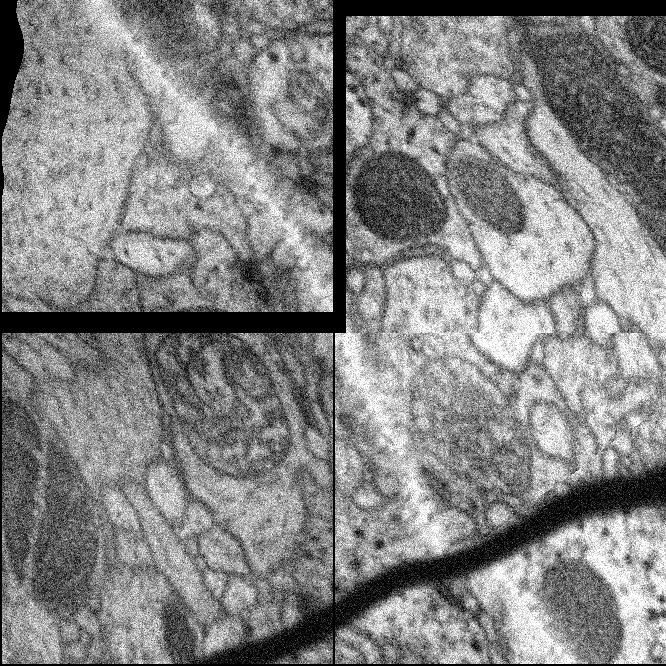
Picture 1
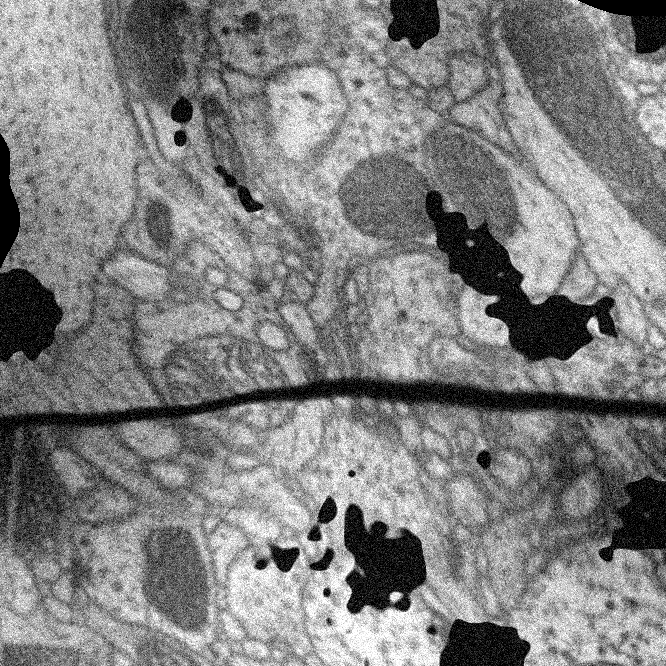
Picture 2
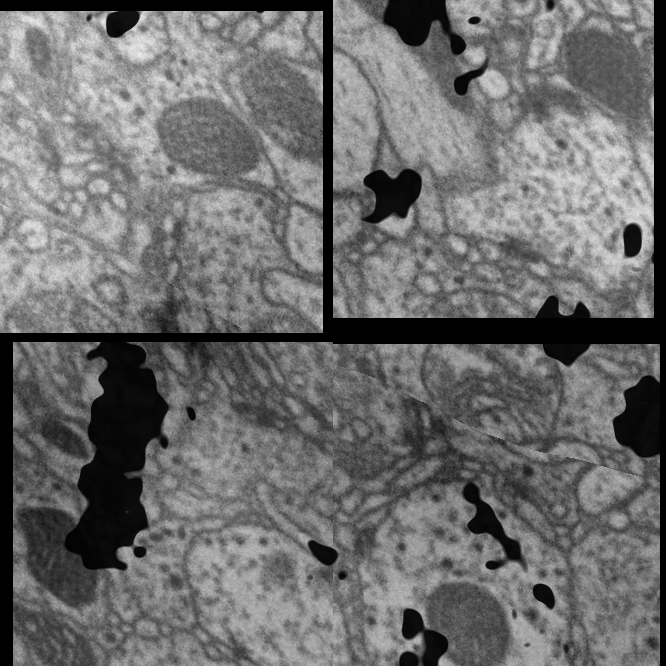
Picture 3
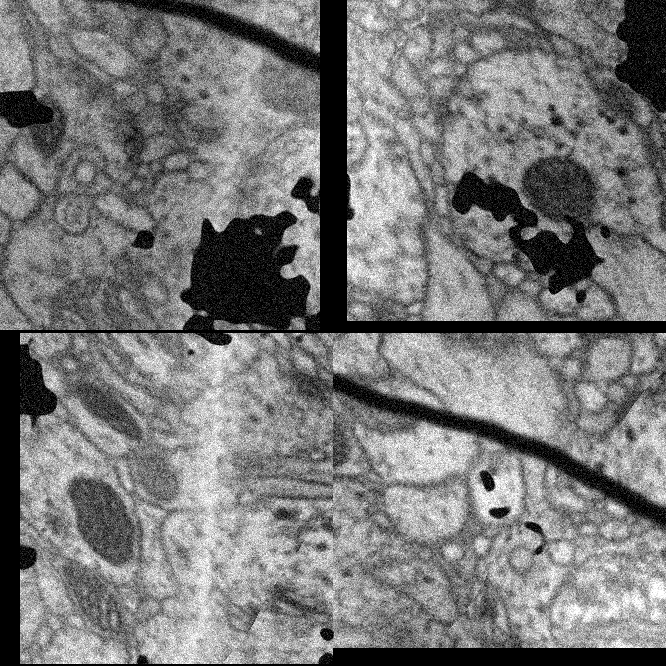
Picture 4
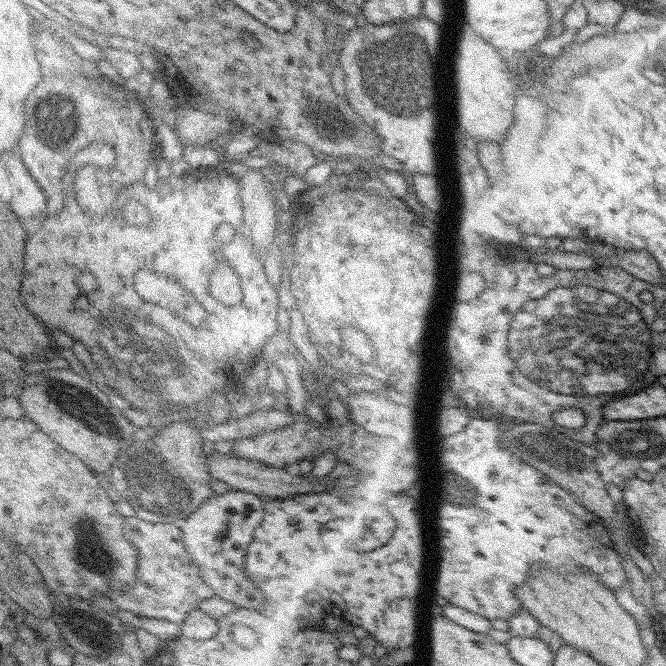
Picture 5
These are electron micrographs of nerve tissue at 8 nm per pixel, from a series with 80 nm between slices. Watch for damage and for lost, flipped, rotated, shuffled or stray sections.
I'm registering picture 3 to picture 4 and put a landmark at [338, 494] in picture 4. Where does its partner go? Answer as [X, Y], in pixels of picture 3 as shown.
[242, 199]

